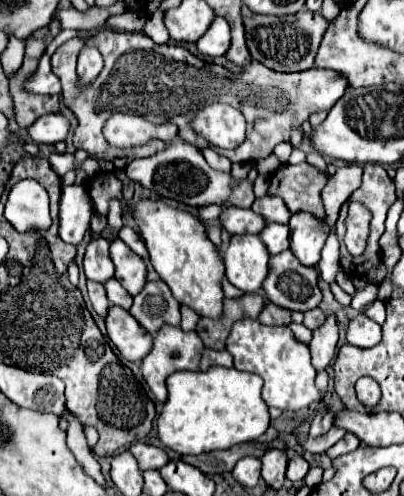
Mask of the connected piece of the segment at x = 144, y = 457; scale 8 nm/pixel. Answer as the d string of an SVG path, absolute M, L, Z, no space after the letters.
M136 442L130 446L130 452L138 460L140 470L152 470L152 468L160 470L168 462L168 454L162 448L152 446L152 444Z

